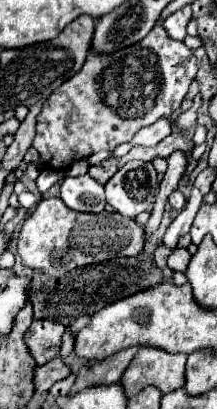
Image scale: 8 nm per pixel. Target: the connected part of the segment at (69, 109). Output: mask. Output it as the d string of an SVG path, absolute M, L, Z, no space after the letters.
M160 22L142 42L118 50L112 56L98 56L90 52L82 70L66 84L62 84L54 94L50 94L44 102L36 118L36 136L32 146L38 150L42 164L52 170L66 170L76 160L88 158L100 150L114 150L118 144L130 142L142 126L150 126L162 116L172 116L188 94L196 72L198 62L194 52L188 50L184 42L172 40Z

